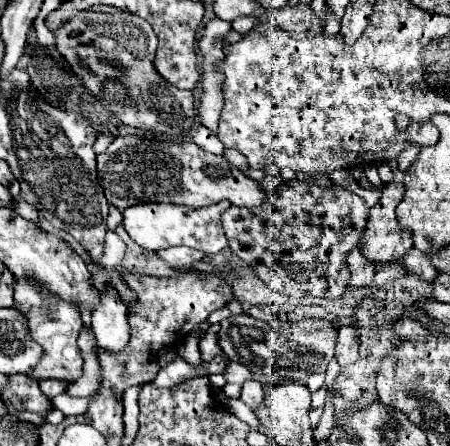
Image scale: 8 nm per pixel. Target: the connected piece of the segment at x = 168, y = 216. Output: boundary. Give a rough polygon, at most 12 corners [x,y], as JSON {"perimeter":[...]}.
{"perimeter":[[137,204],[123,210],[127,234],[147,250],[227,248],[221,214],[209,208]]}

